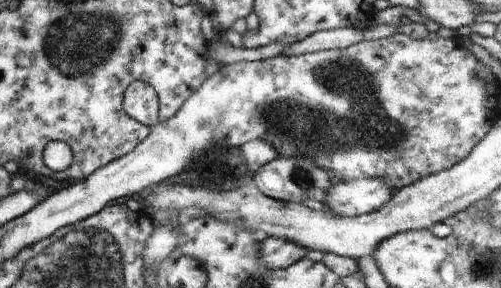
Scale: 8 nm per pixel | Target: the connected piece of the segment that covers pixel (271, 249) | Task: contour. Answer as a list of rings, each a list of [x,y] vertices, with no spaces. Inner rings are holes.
[[[267,237],[261,246],[259,246],[259,254],[261,254],[261,262],[269,268],[269,270],[279,270],[279,268],[287,269],[291,265],[304,260],[307,254],[307,248],[297,246],[291,240],[281,240],[281,238]]]

